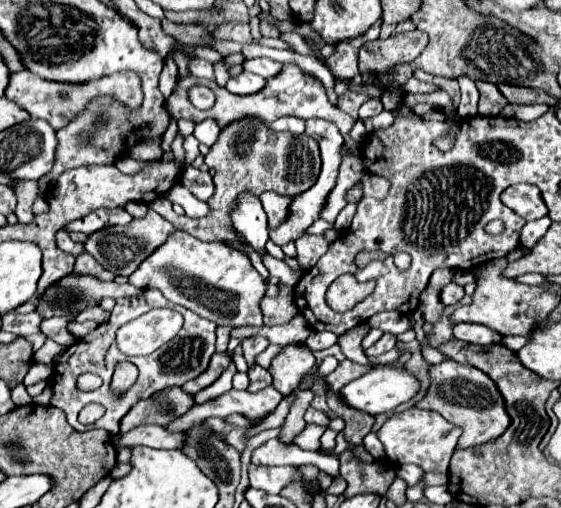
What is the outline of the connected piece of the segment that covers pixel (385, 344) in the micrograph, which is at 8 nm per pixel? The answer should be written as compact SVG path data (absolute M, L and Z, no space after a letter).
M383 334L371 348L365 350L365 354L367 354L367 356L379 356L379 354L395 348L395 344L397 344L397 338L395 338L393 334Z

